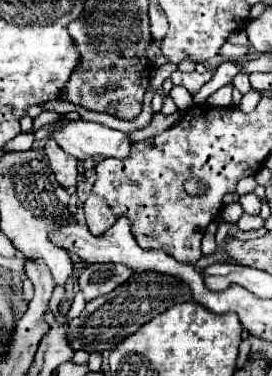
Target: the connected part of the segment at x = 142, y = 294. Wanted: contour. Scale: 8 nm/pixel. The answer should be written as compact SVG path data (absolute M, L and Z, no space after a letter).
M150 270L136 272L130 276L128 282L120 284L110 294L104 294L104 296L98 296L94 300L86 302L84 312L78 318L66 322L68 324L66 338L72 346L72 350L86 350L88 354L100 352L100 344L122 342L126 336L134 334L140 326L144 326L154 316L162 314L164 310L168 310L170 306L174 306L178 302L186 302L188 300L186 296L188 296L188 286L182 280L178 280L176 276L150 272Z

